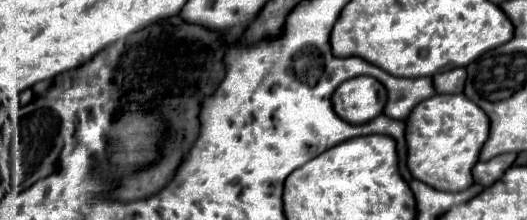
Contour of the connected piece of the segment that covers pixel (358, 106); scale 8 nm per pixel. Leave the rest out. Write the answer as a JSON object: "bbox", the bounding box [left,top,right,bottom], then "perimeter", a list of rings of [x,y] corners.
{"bbox":[332,75,386,123],"perimeter":[[[368,75],[344,81],[332,95],[332,107],[348,123],[368,123],[382,113],[386,105],[384,85]]]}

